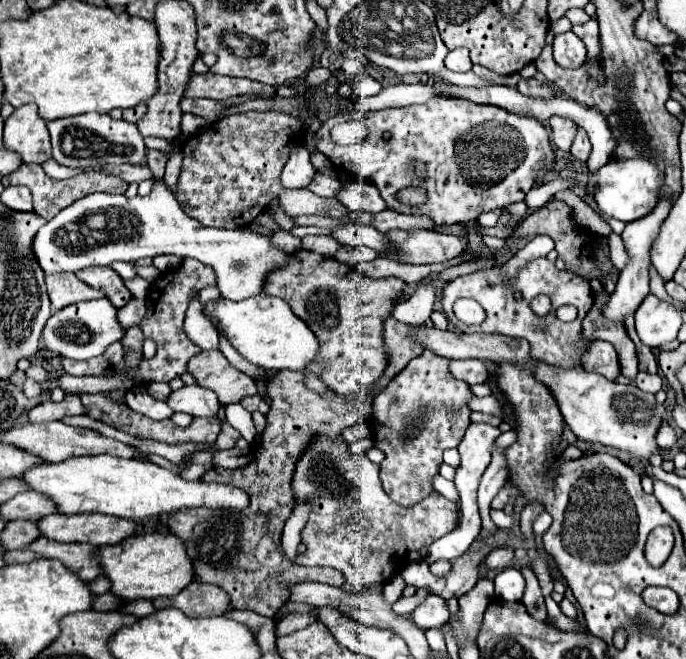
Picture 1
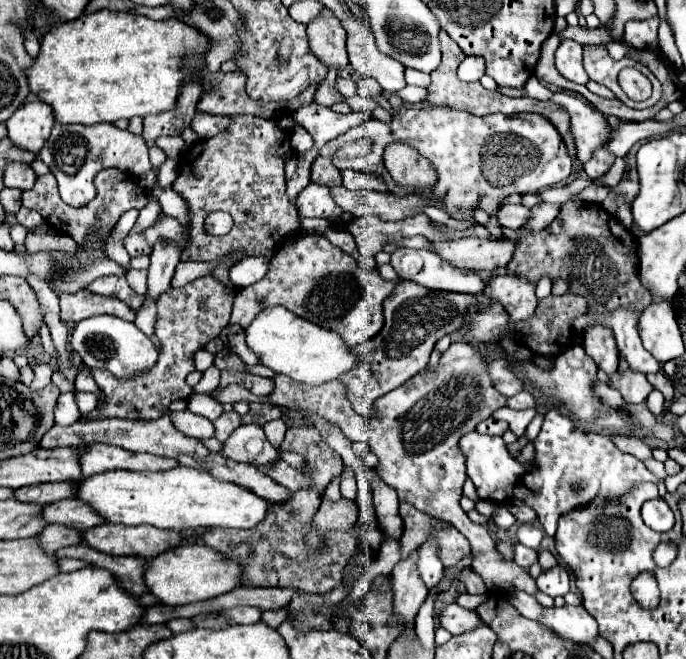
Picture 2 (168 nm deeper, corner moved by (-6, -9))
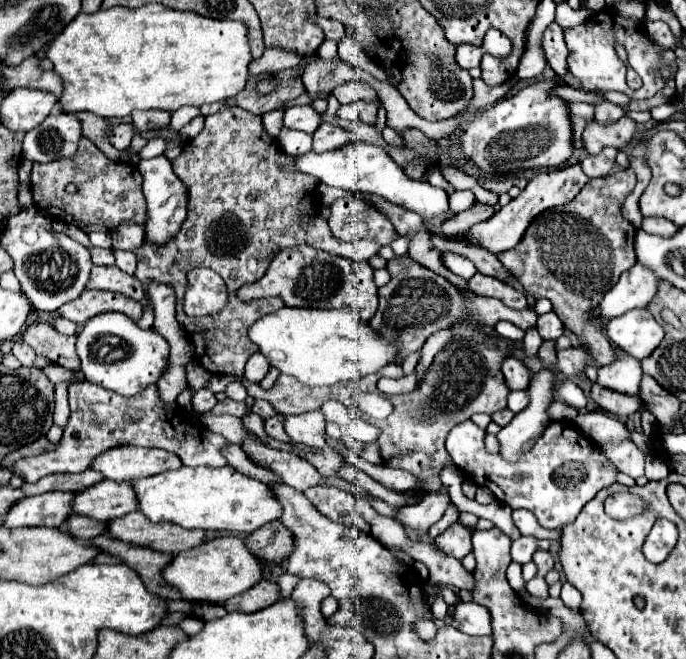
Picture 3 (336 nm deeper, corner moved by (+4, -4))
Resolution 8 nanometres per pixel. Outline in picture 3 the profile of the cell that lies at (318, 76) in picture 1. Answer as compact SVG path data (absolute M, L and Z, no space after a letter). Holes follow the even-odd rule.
M351 81L351 83L339 85L339 87L333 91L333 95L339 99L341 105L345 105L345 103L355 103L355 101L375 101L377 107L381 107L375 89L369 87L367 83Z

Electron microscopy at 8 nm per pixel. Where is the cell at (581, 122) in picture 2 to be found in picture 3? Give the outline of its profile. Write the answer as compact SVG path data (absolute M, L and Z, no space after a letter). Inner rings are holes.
M625 115L611 125L599 125L597 121L591 123L583 131L583 141L585 149L591 155L597 155L601 153L603 147L615 147L617 151L625 149L635 139L635 133L637 133L637 123Z

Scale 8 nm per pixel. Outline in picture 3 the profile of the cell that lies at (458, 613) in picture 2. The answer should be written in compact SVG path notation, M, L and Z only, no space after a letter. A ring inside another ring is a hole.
M459 603L453 611L453 625L467 635L491 635L491 613L483 605Z

